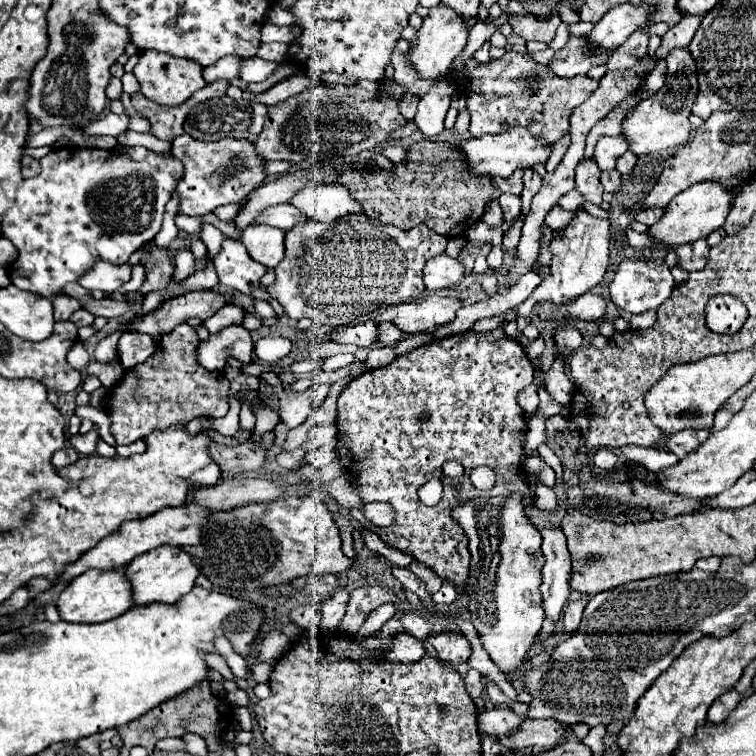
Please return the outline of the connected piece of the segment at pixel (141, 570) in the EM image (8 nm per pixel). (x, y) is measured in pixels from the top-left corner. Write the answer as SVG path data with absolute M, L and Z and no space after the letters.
M156 547L140 557L136 557L132 563L126 565L124 573L128 575L132 583L132 593L134 593L134 605L148 605L154 601L160 603L176 603L182 595L186 595L198 577L198 569L192 563L192 557L182 551L180 547Z

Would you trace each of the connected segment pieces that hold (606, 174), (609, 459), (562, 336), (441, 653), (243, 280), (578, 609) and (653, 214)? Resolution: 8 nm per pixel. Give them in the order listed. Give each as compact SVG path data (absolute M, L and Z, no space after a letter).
M612 169L612 171L602 171L600 181L602 181L602 185L604 185L604 191L616 191L616 189L620 187L620 183L622 183L622 175L620 175L616 169Z
M602 447L602 449L598 449L594 453L594 465L600 467L600 469L604 469L604 471L612 471L618 465L618 455L612 449Z
M566 325L560 331L556 331L556 343L558 343L558 353L572 353L582 345L582 335L574 327Z
M444 631L434 634L428 641L436 651L436 657L448 665L464 663L472 653L470 643L459 632Z
M224 239L222 251L214 257L214 267L220 283L248 297L260 287L260 277L266 273L266 269L248 255L244 243L236 239Z
M584 595L580 601L574 601L574 603L568 603L568 607L564 609L564 615L562 615L562 621L564 621L564 629L568 633L574 633L580 625L580 619L582 619L582 611L588 603L588 595Z
M650 207L650 209L644 209L642 213L638 213L638 221L640 223L644 223L644 225L652 225L652 223L658 223L660 221L660 217L664 215L664 211L662 209L658 209L658 207Z

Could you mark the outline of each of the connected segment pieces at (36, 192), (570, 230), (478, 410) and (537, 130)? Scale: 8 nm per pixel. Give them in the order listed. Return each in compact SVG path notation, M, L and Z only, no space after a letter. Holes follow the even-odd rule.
M60 147L56 153L50 151L40 159L40 165L40 175L20 183L16 201L4 215L2 235L18 249L18 259L10 269L12 283L22 291L34 291L50 301L58 295L66 295L64 287L68 283L76 283L80 273L92 269L92 263L126 263L136 249L140 249L146 241L152 241L160 231L164 207L184 171L178 159L152 151L144 161L132 161L128 155L120 155L116 151L110 153L104 149L78 147Z
M578 207L570 225L564 231L552 233L548 251L552 253L552 275L542 281L531 296L516 307L519 316L529 316L537 302L548 300L556 305L570 303L578 295L584 295L594 289L604 279L604 273L610 263L610 221L592 217L586 209Z
M498 327L498 329L492 331L492 333L476 335L476 333L472 333L472 331L464 331L464 333L460 333L460 335L436 339L434 343L422 345L422 347L418 347L418 349L406 353L406 355L396 357L396 361L392 361L392 363L386 365L386 367L366 371L366 373L362 373L360 377L352 379L350 385L348 385L348 387L340 393L340 397L338 397L338 419L336 419L336 425L338 425L338 453L340 453L340 459L342 459L344 467L350 469L350 471L356 471L354 483L356 483L356 487L358 487L360 497L362 497L364 503L386 501L386 503L392 503L392 507L394 507L394 511L396 511L396 521L394 521L394 525L390 525L390 527L376 527L376 525L372 525L372 523L364 517L364 513L362 513L360 509L352 509L352 519L356 519L358 525L362 525L364 529L378 533L380 539L386 541L390 547L396 547L396 549L404 551L406 555L414 557L416 561L420 561L422 565L428 565L442 581L454 583L456 589L458 589L458 599L454 601L454 607L456 607L458 611L462 611L462 609L468 607L468 593L464 591L464 587L466 587L466 583L468 583L470 551L468 551L468 539L466 539L464 531L460 531L460 527L456 525L456 521L450 517L450 511L452 511L452 507L456 505L456 499L466 499L466 495L482 495L482 491L478 491L478 489L470 483L470 479L468 479L468 475L470 475L470 471L472 471L474 467L486 465L486 467L494 469L494 473L496 473L496 485L490 489L490 495L510 495L510 493L520 493L520 495L524 495L524 507L526 507L526 511L528 511L528 519L530 519L530 523L532 523L538 531L542 531L544 527L560 527L562 521L564 521L564 515L566 515L566 503L558 503L554 511L544 511L544 509L538 509L538 507L536 507L536 499L534 499L532 487L528 487L526 471L524 471L524 467L522 467L522 459L524 459L524 441L526 441L526 417L524 417L524 411L522 411L522 407L518 405L516 397L518 397L520 389L524 389L526 385L532 383L532 377L534 377L534 367L532 367L532 363L530 363L530 359L528 359L528 355L526 355L524 347L518 345L518 343L514 343L512 339L508 339L508 337L504 335L504 329ZM420 413L428 413L430 419L428 419L426 423L420 423L420 419L418 419ZM446 459L458 459L458 461L464 465L464 481L460 481L460 483L444 481L444 497L442 497L442 501L440 501L438 505L434 505L434 507L428 507L428 505L424 505L424 503L418 499L418 487L424 485L426 481L438 477L438 475L440 475L440 467L442 467L442 463L444 463Z
M508 51L500 59L488 63L478 63L470 57L464 63L464 71L470 75L460 91L466 97L466 107L470 111L470 133L480 137L482 133L500 133L504 129L522 125L540 143L554 145L568 133L568 119L574 107L584 103L598 87L598 81L588 75L576 75L572 79L560 79L550 71L544 71L544 65L536 63L530 55Z

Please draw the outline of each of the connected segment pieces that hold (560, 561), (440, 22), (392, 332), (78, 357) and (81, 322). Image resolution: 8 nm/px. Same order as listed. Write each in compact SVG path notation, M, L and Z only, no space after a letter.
M544 529L542 531L542 553L544 553L544 567L542 567L542 603L546 619L558 623L564 605L568 603L570 595L570 553L566 549L566 537L562 529Z
M438 3L436 7L430 9L430 13L424 17L424 23L420 31L416 33L416 47L412 49L410 61L418 73L420 79L438 79L438 75L446 75L448 67L452 61L464 51L468 43L468 33L470 33L470 19L464 19L456 15L450 7L444 7L444 3Z
M380 323L380 343L382 345L396 345L402 341L404 333L394 323Z
M76 341L76 343L72 345L72 349L68 351L66 359L68 359L68 365L74 367L74 369L78 369L78 371L84 369L84 367L90 363L90 355L88 355L88 351L84 349L84 345L82 345L80 341Z
M78 309L78 311L70 317L70 321L72 321L74 325L78 325L78 327L90 327L90 325L94 323L94 319L96 319L96 315L92 315L92 313L86 311L86 309Z

